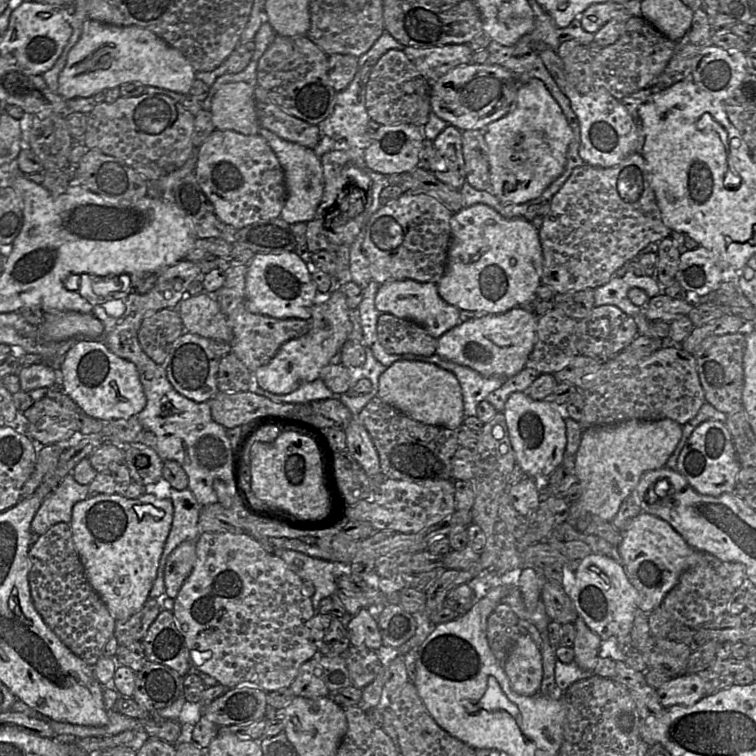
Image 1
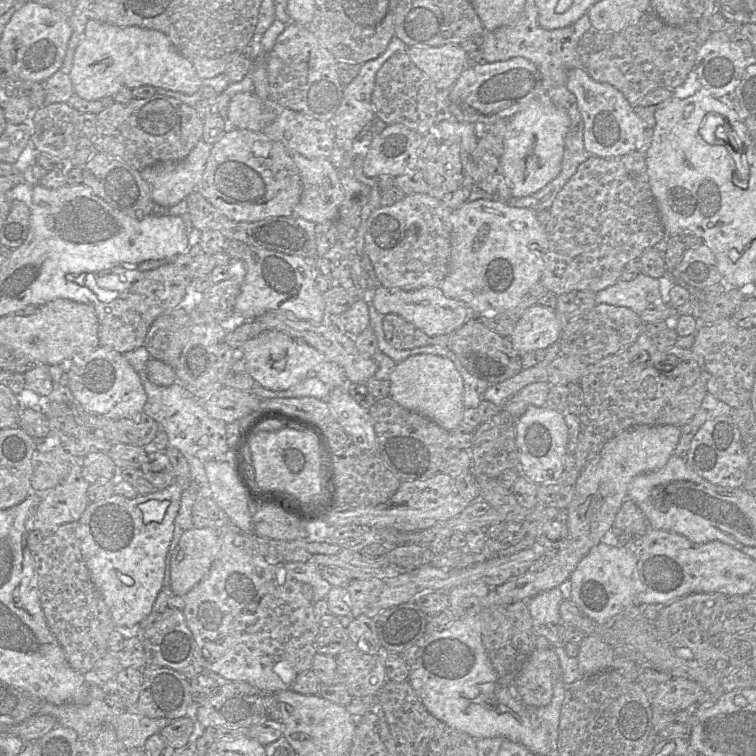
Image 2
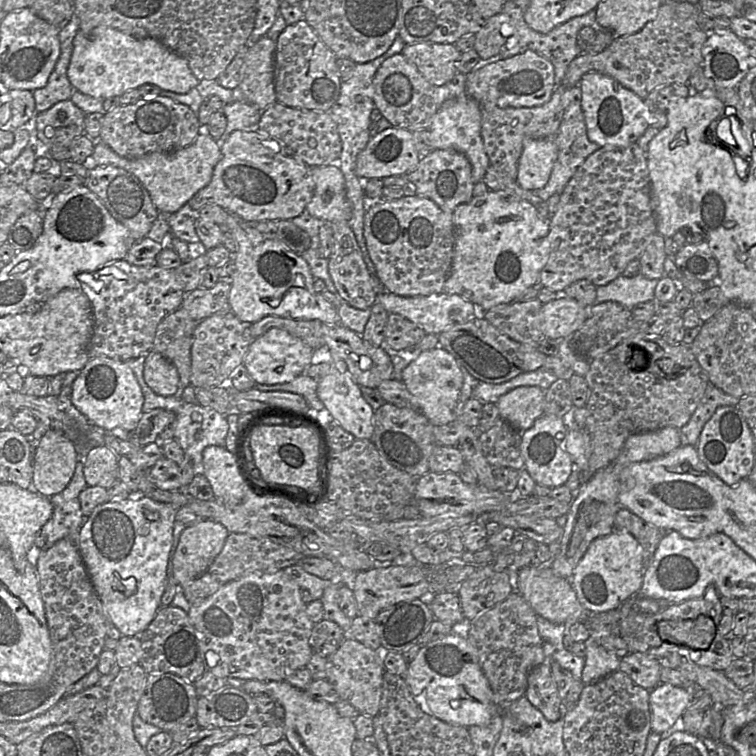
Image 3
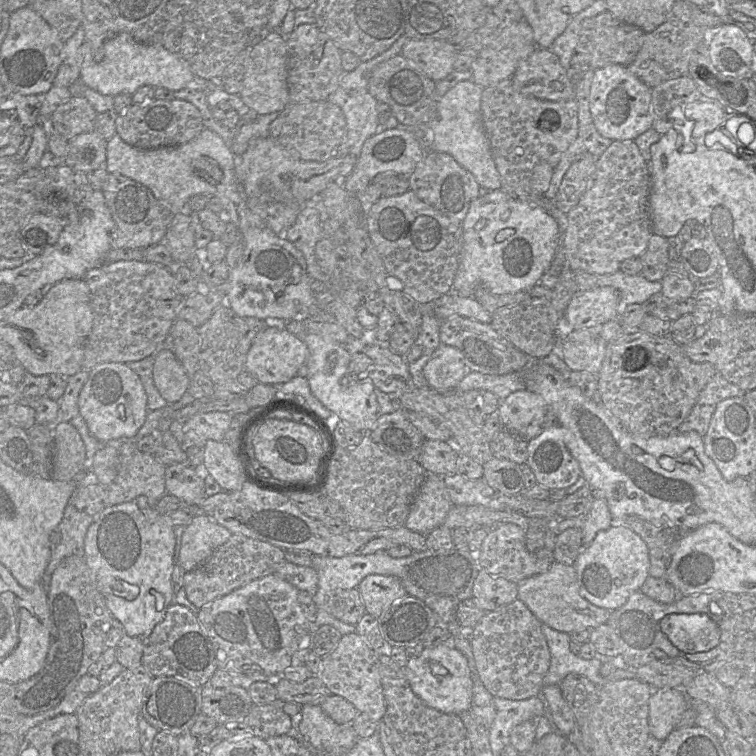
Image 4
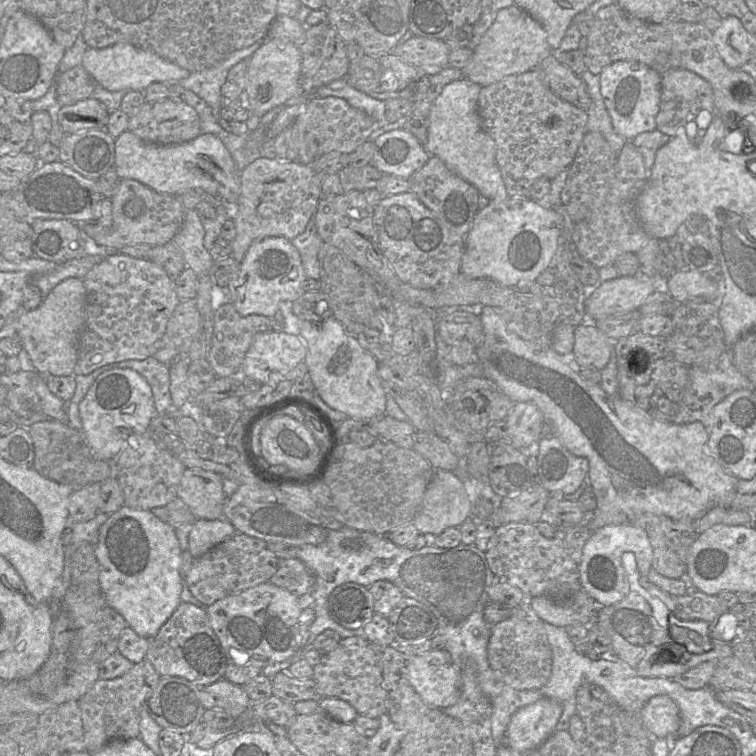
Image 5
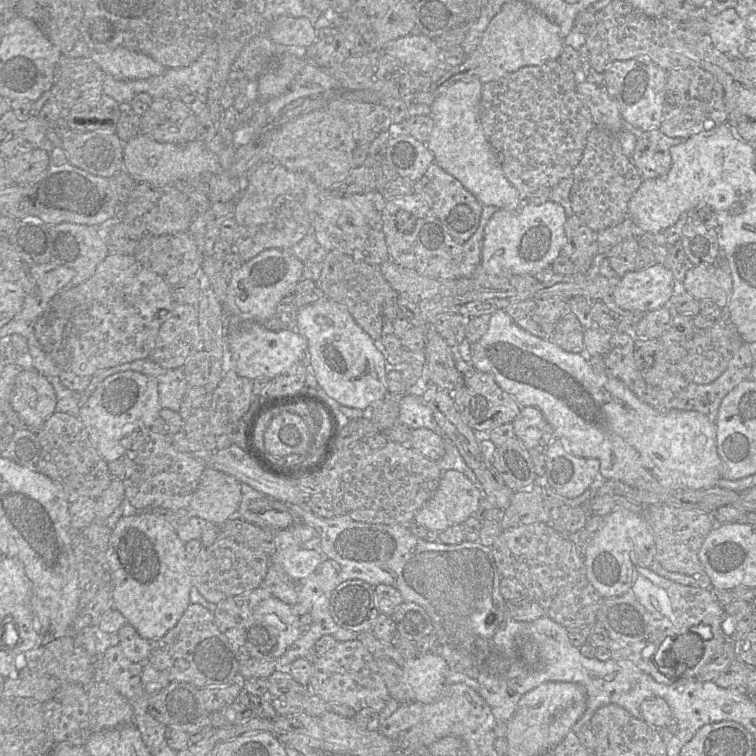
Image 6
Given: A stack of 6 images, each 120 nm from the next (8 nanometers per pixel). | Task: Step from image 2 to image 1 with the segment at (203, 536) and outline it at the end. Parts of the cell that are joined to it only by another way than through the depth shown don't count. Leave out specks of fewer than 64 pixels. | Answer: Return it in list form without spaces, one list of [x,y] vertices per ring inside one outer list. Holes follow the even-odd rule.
[[[184,541],[167,557],[164,568],[165,595],[174,599],[196,561],[195,541]]]

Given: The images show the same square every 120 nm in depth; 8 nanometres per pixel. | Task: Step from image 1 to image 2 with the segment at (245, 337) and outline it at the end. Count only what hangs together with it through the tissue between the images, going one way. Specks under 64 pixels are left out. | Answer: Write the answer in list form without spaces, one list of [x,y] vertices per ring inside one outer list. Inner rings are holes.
[[[266,312],[253,320],[261,322],[266,330],[277,330],[294,339],[306,342],[325,355],[327,360],[341,366],[348,381],[365,384],[367,380],[374,377],[378,369],[378,365],[372,357],[364,357],[358,352],[355,346],[355,337],[339,330],[333,324],[315,324],[310,321],[299,320],[292,314],[286,312]]]

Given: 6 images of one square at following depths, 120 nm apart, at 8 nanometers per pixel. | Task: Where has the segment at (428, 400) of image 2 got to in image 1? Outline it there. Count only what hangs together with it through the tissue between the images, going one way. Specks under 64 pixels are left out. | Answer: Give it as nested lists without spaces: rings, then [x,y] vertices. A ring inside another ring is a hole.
[[[400,360],[379,377],[377,396],[413,420],[424,424],[460,429],[464,424],[461,386],[456,376],[435,364]]]

